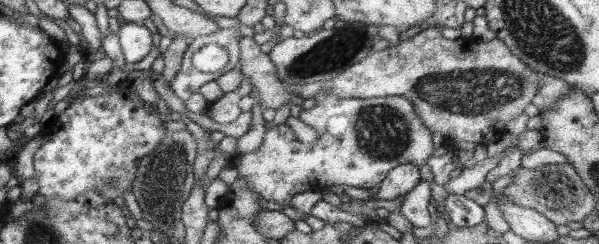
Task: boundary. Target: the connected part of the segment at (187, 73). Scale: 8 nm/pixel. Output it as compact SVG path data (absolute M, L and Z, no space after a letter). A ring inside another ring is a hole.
M218 30L216 34L210 34L210 36L198 36L192 44L188 44L184 56L182 56L182 68L178 72L178 76L174 76L170 88L174 92L174 96L178 96L180 100L188 100L188 96L192 92L198 92L198 88L210 80L216 80L218 76L226 74L228 70L232 70L238 62L240 62L240 46L238 46L238 40L242 36L234 30ZM206 44L218 44L222 46L226 52L228 52L228 64L216 72L216 74L204 74L204 72L198 72L196 68L192 68L190 64L190 56L192 52L196 52L198 48L206 46Z

